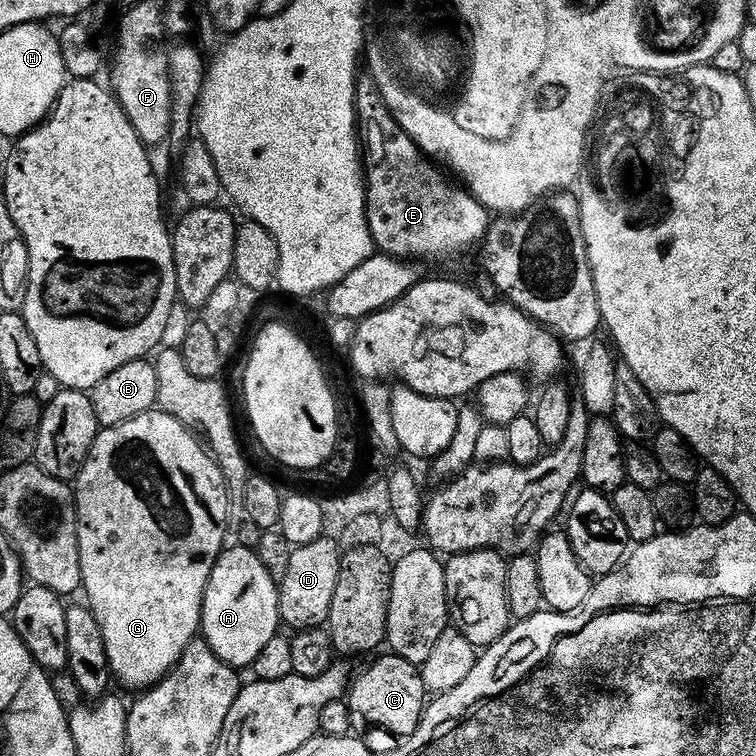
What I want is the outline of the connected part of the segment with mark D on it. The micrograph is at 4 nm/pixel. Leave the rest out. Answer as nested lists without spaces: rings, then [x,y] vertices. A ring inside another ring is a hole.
[[[321,534],[314,541],[293,547],[286,574],[282,574],[276,590],[281,625],[289,624],[292,630],[299,630],[318,628],[327,621],[330,598],[334,598],[334,582],[338,582],[340,554],[337,541],[328,534]]]

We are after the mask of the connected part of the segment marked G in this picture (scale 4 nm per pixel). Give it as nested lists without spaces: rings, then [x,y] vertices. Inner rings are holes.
[[[149,410],[130,418],[121,424],[109,428],[101,427],[96,440],[84,459],[80,474],[74,481],[74,509],[76,508],[76,533],[74,539],[78,546],[78,562],[80,563],[80,583],[83,599],[87,608],[94,614],[98,622],[98,630],[102,632],[102,642],[108,659],[108,670],[128,688],[143,690],[158,683],[178,662],[178,658],[186,650],[191,640],[197,639],[201,631],[200,611],[204,601],[204,591],[210,578],[210,570],[225,547],[224,528],[228,524],[226,510],[226,490],[224,479],[216,461],[206,451],[205,445],[188,429],[182,426],[170,414],[159,410]]]

